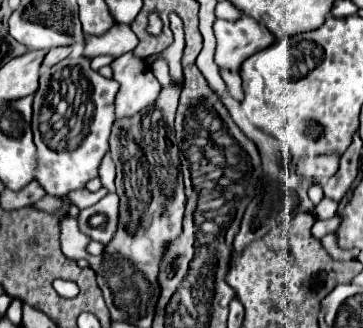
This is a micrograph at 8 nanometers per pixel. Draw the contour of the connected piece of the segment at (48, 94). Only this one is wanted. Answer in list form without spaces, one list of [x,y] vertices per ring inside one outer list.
[[[66,57],[40,75],[40,87],[34,95],[32,131],[34,131],[34,143],[38,147],[36,181],[42,183],[48,195],[54,195],[54,197],[68,195],[72,191],[84,189],[90,179],[98,177],[98,167],[104,153],[108,151],[108,137],[116,121],[116,113],[114,113],[116,93],[118,93],[118,83],[94,71],[90,67],[88,57]]]

